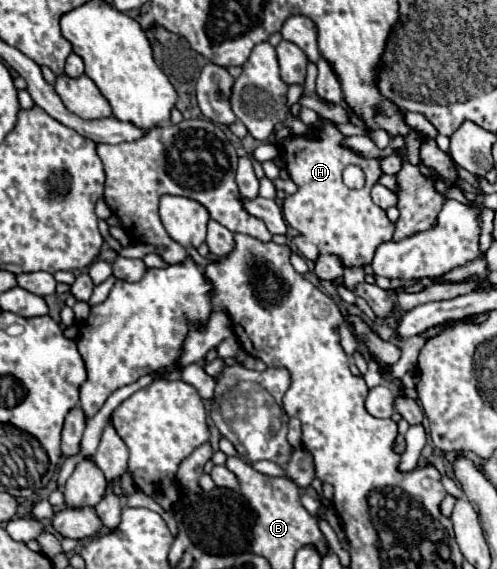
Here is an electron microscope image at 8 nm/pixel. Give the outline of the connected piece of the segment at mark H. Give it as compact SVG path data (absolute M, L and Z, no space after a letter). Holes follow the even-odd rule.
M323 116L321 126L309 138L289 136L279 144L279 158L285 162L289 178L297 184L297 192L283 200L285 222L311 238L321 254L337 254L345 266L365 266L373 260L375 250L393 238L395 224L387 218L387 212L371 200L371 188L383 176L381 158L363 158L351 148L343 146L345 134L333 120ZM349 164L357 164L365 172L365 188L351 190L343 184L341 174Z

